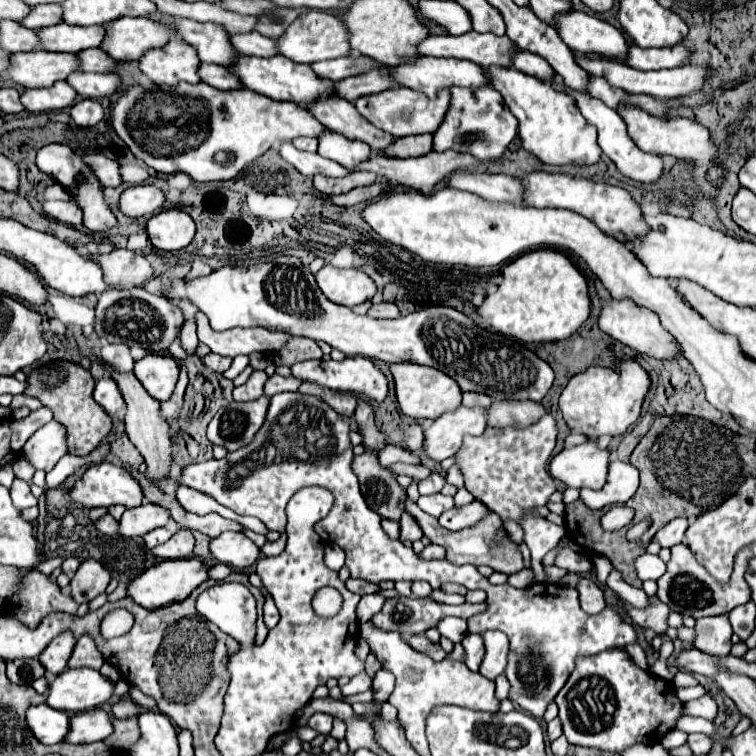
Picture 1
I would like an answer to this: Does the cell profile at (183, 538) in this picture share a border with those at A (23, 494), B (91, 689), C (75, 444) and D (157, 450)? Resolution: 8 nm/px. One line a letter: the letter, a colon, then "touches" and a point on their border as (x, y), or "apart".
A: apart
B: apart
C: apart
D: apart

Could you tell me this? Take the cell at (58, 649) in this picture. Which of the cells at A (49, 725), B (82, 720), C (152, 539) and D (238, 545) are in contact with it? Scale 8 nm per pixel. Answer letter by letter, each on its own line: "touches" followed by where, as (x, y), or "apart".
A: apart
B: apart
C: apart
D: apart

